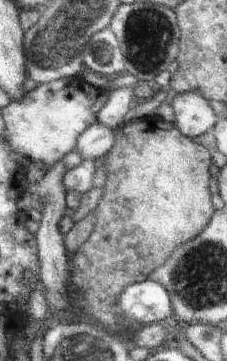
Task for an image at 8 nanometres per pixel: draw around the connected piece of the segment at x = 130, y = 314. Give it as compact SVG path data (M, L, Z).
M151 280L125 286L118 304L133 325L163 323L165 318L174 314L172 300L165 287Z

